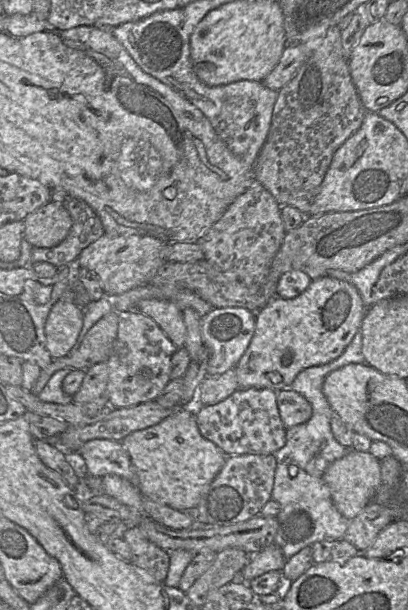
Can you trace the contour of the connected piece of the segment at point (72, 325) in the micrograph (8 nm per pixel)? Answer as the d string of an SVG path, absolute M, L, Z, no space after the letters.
M59 300L45 324L46 348L53 359L66 357L83 326L83 310L74 302Z

